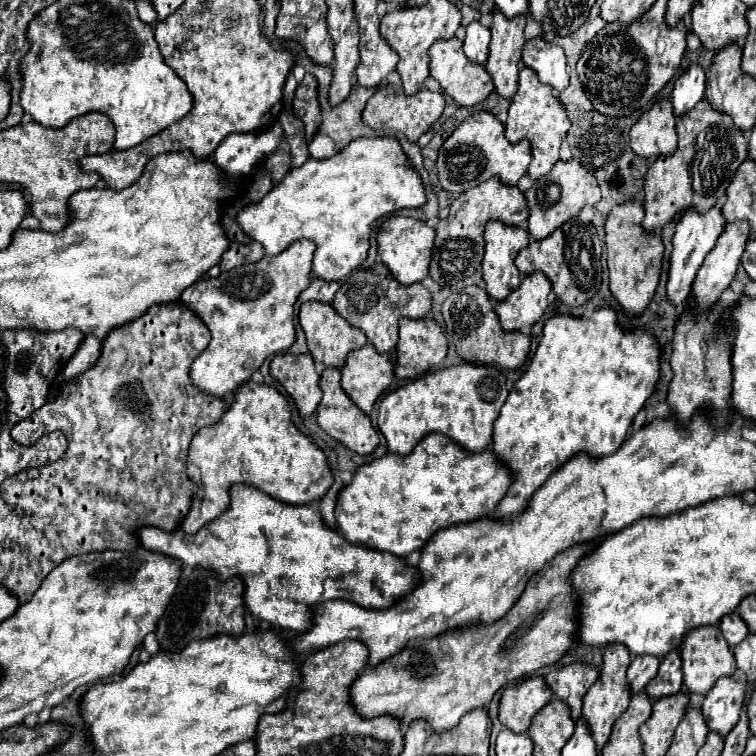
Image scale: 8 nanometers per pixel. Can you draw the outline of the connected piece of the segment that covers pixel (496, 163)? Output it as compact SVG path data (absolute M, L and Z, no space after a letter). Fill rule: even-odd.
M485 109L467 117L439 149L435 169L441 187L447 193L465 193L467 189L495 175L499 175L505 185L517 185L517 181L525 175L531 163L531 145L527 143L527 139L523 139L517 145L511 145L503 133L503 123Z

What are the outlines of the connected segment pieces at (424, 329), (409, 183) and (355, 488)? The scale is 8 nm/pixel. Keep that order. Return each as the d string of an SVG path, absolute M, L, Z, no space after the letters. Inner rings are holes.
M399 319L397 367L395 377L417 379L431 369L441 367L447 355L447 337L435 319Z
M375 137L375 139L353 139L343 151L335 153L329 159L307 159L301 167L289 169L289 173L257 203L245 205L237 213L237 223L243 233L261 243L265 255L277 255L285 251L293 241L311 239L317 249L313 257L313 273L319 279L341 281L351 271L359 269L367 259L369 251L369 233L371 225L393 211L405 207L421 207L425 203L421 177L413 169L405 169L407 157L397 141L397 137Z
M427 433L409 455L387 453L381 459L357 467L353 481L339 491L335 519L341 535L349 543L361 543L371 549L407 557L409 553L419 551L439 529L487 517L507 491L509 483L511 475L507 473L507 467L499 463L491 451L469 453L451 443L451 439L441 433Z

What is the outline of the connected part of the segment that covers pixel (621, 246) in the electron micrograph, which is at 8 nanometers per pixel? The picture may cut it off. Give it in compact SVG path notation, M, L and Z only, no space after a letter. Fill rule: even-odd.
M629 201L611 209L605 223L605 243L607 243L607 265L609 265L609 289L617 303L623 307L629 319L641 315L655 295L655 287L661 275L663 243L657 233L647 233L641 227L643 207L637 201Z

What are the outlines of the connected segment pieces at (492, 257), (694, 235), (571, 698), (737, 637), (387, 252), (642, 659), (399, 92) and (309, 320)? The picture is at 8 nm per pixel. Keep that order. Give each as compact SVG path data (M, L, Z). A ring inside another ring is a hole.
M491 221L485 227L485 243L483 279L487 283L487 293L501 301L521 283L521 273L513 261L531 239L521 227Z
M713 207L707 213L685 211L681 221L677 223L677 231L673 237L673 251L669 257L669 281L667 281L667 299L675 307L681 305L689 297L695 273L701 267L705 255L715 247L717 237L723 233L723 229L725 229L725 219L723 219L719 207Z
M571 663L559 671L551 671L545 679L553 693L571 707L571 719L577 721L581 717L585 693L591 689L595 679L599 679L599 669L585 663Z
M733 611L733 613L727 613L723 619L721 619L721 631L723 631L723 637L727 639L729 647L735 647L739 645L745 637L747 637L747 625L743 623L743 619Z
M393 215L393 217L385 219L379 225L379 231L377 231L379 259L381 259L381 263L385 263L391 269L393 277L399 283L411 285L411 283L421 281L421 279L427 277L431 251L433 251L433 239L435 239L435 229L429 227L425 221Z
M639 655L633 657L629 671L627 671L627 681L633 693L639 693L647 687L647 683L657 675L659 669L659 659L653 655Z
M385 85L377 89L377 93L367 101L367 107L363 111L363 123L367 123L371 129L383 129L383 131L399 131L409 141L417 141L423 133L427 133L441 117L445 107L443 93L433 91L419 91L417 95L405 95L403 87L399 85Z
M319 301L303 303L301 309L299 309L299 323L301 323L303 331L305 331L309 353L311 353L311 357L313 357L313 361L317 365L341 369L347 355L367 343L365 333L359 331L357 327L351 327L343 317L339 317L335 313L335 309L329 303L319 303Z

